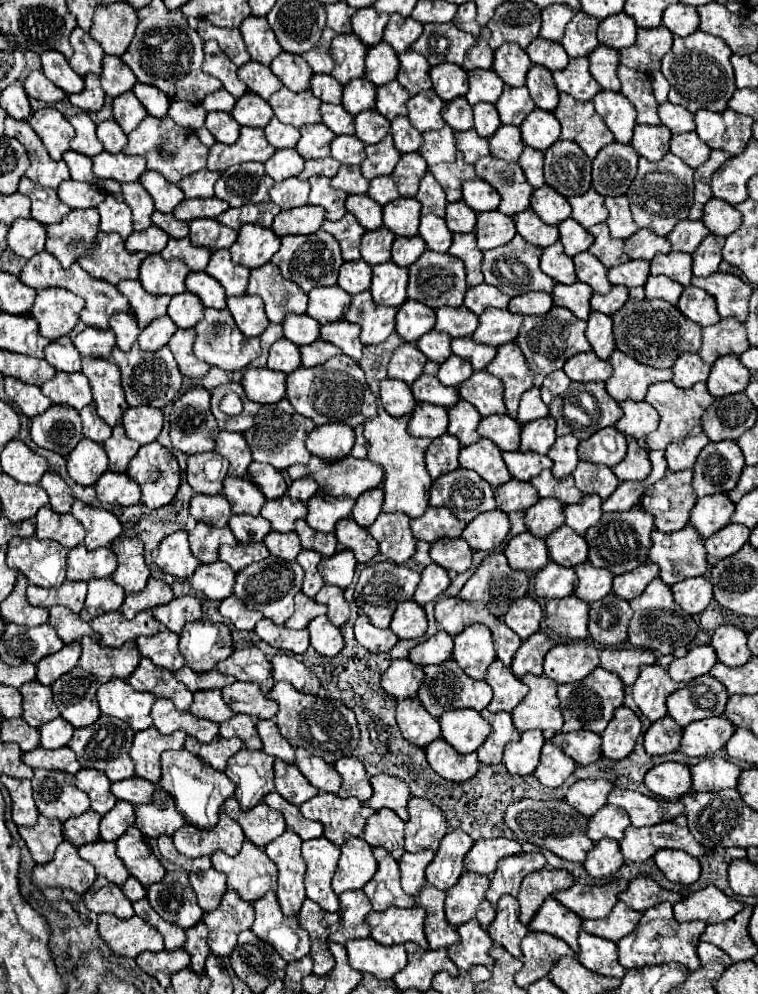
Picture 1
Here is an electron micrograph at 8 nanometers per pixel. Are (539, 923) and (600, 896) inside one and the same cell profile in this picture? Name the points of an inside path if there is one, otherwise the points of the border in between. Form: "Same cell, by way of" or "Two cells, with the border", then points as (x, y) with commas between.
Two cells, with the border (553, 896), (558, 903), (579, 915), (583, 920)

